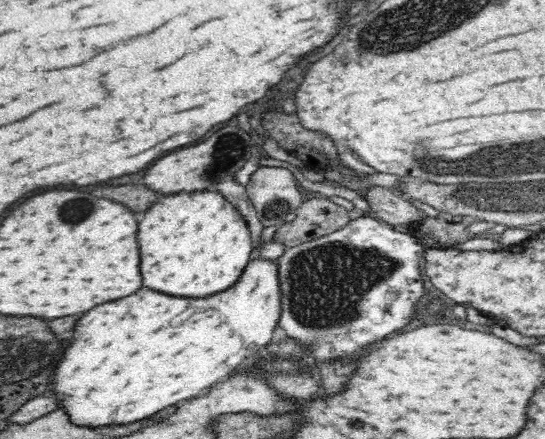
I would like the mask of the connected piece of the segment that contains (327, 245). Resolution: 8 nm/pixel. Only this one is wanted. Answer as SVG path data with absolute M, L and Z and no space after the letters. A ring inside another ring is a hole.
M364 214L350 220L346 226L324 237L316 238L296 247L286 247L276 260L278 280L280 280L281 316L278 325L292 337L306 345L314 359L318 359L322 385L328 395L344 391L354 363L364 355L370 343L384 339L388 333L398 331L418 317L418 301L430 293L426 292L420 275L420 259L426 248L420 238L394 229L383 219ZM330 359L346 359L346 365L330 363Z

